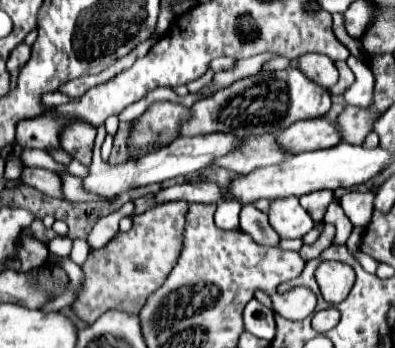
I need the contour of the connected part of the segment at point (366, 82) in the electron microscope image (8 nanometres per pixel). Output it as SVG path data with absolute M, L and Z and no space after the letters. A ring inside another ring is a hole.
M353 56L347 60L347 66L353 70L355 82L345 90L345 94L343 94L345 102L351 106L359 106L359 108L371 108L373 84L375 84L371 68Z

